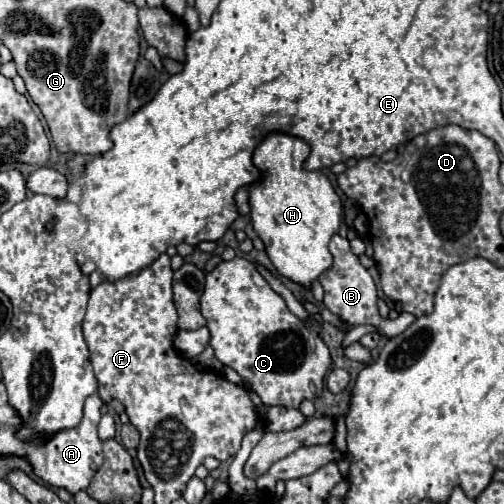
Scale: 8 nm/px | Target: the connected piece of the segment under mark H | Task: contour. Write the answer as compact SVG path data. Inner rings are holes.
M285 133L267 135L255 149L253 163L263 177L249 187L249 201L253 229L261 237L277 273L311 289L311 283L333 265L327 245L339 229L341 201L321 171L303 169L307 157L309 145L303 139Z

